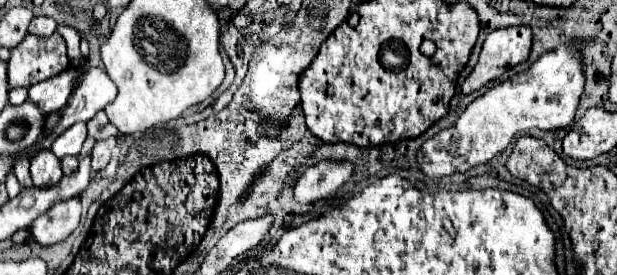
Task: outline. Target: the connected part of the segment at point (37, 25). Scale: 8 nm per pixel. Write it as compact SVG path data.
M38 16L38 18L32 20L32 24L28 28L28 34L34 34L34 36L52 36L56 30L58 30L58 22L54 18Z

